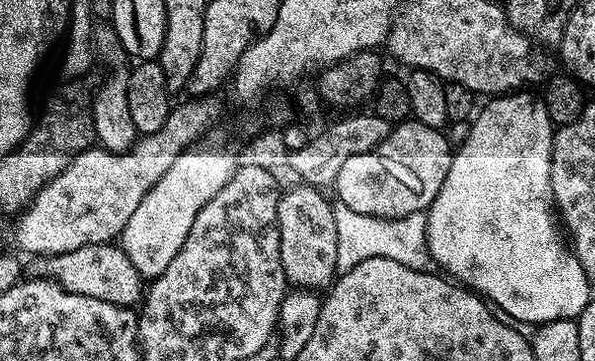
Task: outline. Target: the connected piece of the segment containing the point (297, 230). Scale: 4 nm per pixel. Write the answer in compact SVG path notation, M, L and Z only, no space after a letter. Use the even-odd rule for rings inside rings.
M307 184L293 186L285 189L280 195L278 204L278 221L280 221L280 255L282 256L282 272L285 283L289 287L298 290L310 290L320 292L331 287L338 271L338 228L334 224L334 212L332 202L324 199L319 189Z

